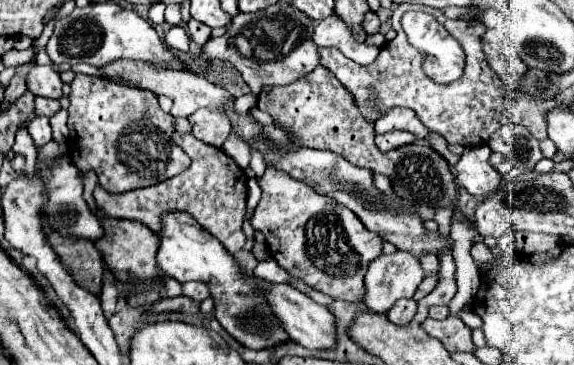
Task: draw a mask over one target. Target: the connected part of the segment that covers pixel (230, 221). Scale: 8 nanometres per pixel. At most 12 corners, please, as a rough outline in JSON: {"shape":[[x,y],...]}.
{"shape":[[174,132],[186,172],[126,194],[94,190],[106,216],[154,234],[188,212],[230,254],[246,242],[246,174],[220,148]]}

